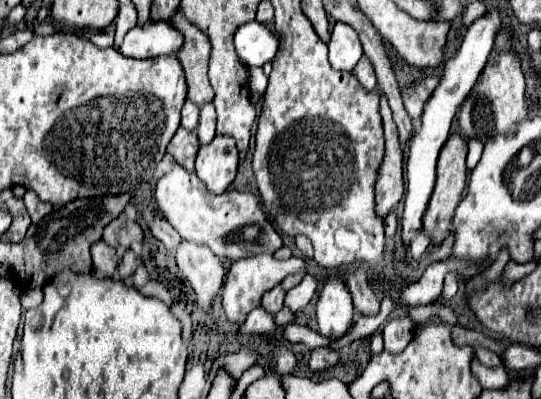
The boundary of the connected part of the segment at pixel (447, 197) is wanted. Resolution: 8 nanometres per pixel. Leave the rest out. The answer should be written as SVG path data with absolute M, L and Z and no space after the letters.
M452 133L448 137L448 141L444 143L442 151L440 151L436 187L434 187L434 193L432 193L430 205L426 209L424 223L422 223L424 225L422 229L432 237L434 245L438 245L440 241L444 241L448 237L448 231L450 231L450 225L452 225L452 217L454 217L454 209L458 207L458 203L462 199L462 191L466 187L466 175L468 175L466 153L468 153L468 147L466 147L466 141L464 141L464 137L460 133Z

